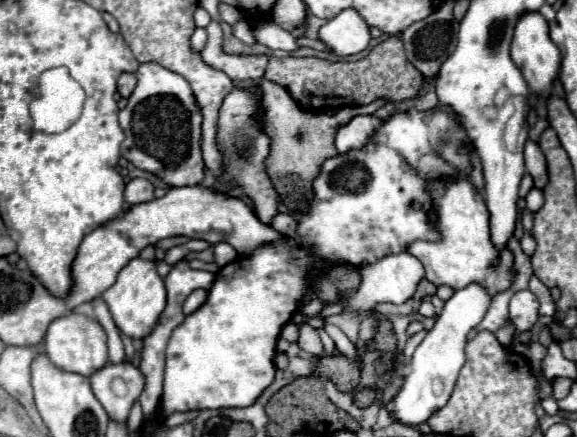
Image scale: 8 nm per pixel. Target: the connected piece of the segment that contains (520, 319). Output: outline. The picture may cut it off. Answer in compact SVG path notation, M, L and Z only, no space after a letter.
M520 290L510 300L510 322L516 328L516 336L530 330L538 320L540 300L530 290Z

